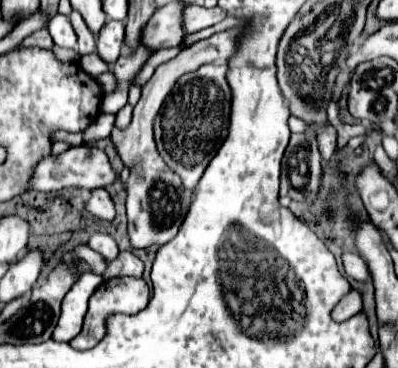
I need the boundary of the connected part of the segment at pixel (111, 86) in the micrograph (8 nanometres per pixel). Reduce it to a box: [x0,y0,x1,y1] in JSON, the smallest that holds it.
[97,71,117,93]

